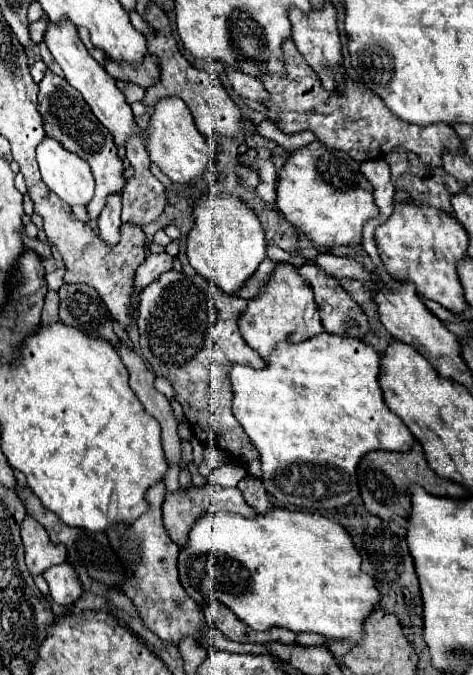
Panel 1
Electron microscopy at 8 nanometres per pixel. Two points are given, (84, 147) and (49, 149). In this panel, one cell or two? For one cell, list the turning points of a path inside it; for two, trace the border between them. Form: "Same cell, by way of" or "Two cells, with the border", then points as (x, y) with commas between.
Two cells, with the border (47, 137), (57, 140), (62, 145), (62, 148), (77, 154), (89, 164), (95, 178), (95, 192), (92, 201), (86, 206)

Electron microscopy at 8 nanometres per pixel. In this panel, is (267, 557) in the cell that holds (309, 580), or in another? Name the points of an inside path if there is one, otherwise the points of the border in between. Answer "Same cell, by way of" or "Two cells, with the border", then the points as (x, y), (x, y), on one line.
Same cell, by way of (300, 571)

